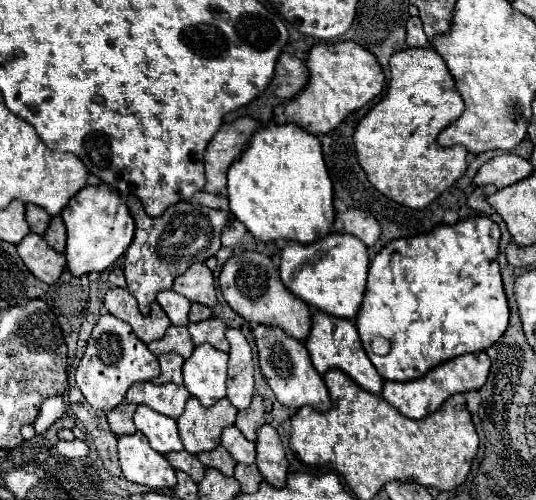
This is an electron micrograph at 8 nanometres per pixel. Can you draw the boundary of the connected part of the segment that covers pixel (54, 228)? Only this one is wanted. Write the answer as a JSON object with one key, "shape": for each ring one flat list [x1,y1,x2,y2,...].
{"shape":[[53,216,53,218,51,218,51,224,49,224,47,232,45,232,47,244,49,244,53,250,63,252,63,250,65,250,65,238,67,238,67,236,65,236,65,224,63,224,61,216]]}

